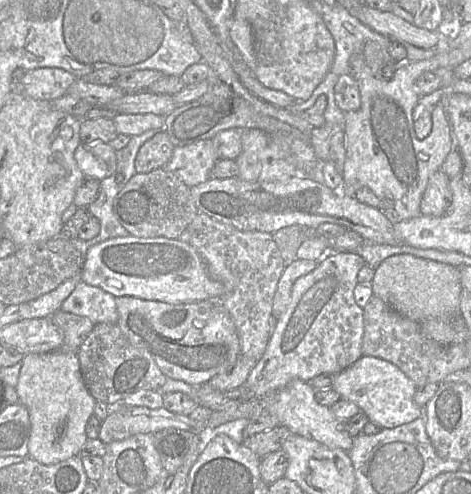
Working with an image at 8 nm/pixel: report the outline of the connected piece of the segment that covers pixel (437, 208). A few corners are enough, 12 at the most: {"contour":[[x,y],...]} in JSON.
{"contour":[[431,175],[421,214],[443,216],[452,202],[449,178]]}

